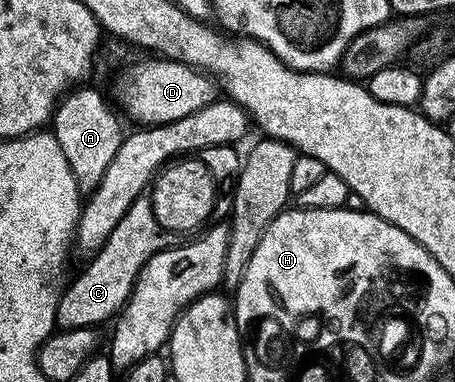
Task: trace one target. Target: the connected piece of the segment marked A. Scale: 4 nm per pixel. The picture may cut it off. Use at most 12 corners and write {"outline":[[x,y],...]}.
{"outline":[[98,89],[60,97],[50,131],[81,193],[102,182],[126,132]]}

